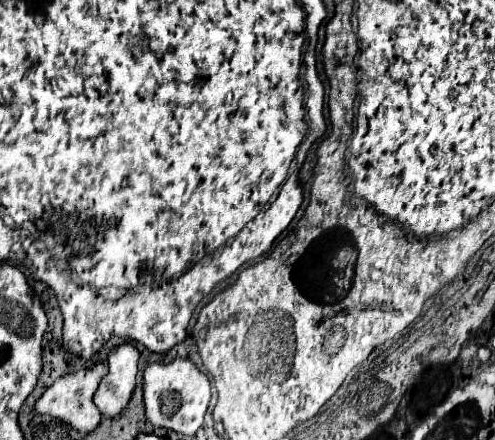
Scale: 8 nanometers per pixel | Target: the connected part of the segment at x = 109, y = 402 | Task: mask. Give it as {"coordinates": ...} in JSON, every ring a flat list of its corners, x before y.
{"coordinates":[[120,343,108,353,108,373,94,393,100,413,116,419,128,405,136,387,138,351,130,343]]}

